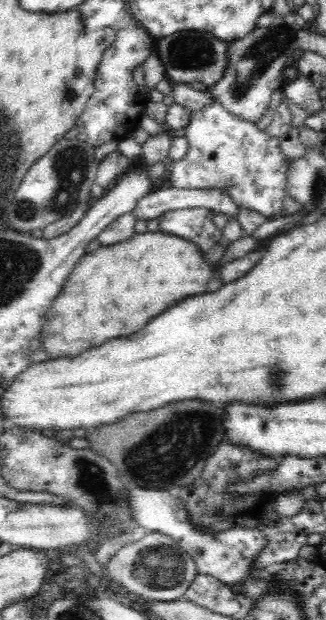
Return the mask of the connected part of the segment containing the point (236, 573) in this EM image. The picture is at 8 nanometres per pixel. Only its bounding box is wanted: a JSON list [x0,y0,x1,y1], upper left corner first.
[129,487,265,586]

